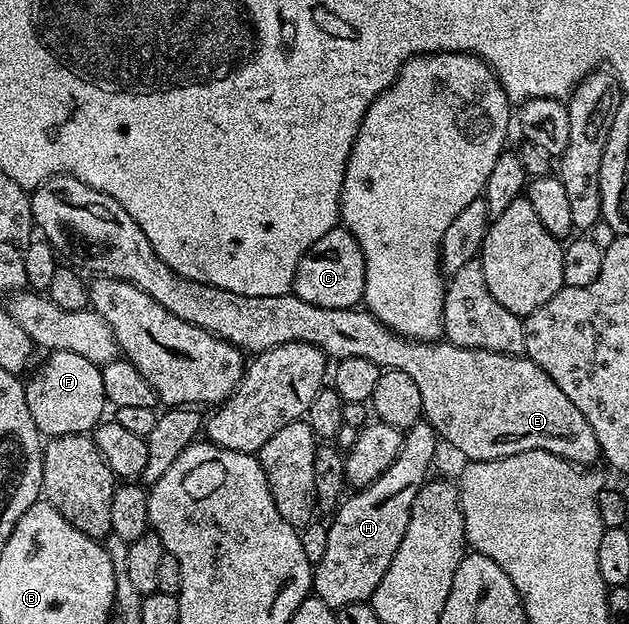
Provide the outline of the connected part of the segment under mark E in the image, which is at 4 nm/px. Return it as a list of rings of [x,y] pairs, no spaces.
[[[69,174],[51,175],[40,186],[30,191],[29,197],[31,221],[37,227],[38,233],[40,230],[43,233],[40,235],[50,242],[62,257],[64,254],[67,257],[64,259],[70,265],[84,271],[92,270],[92,275],[95,276],[120,278],[122,282],[133,284],[149,296],[153,296],[153,300],[157,300],[157,304],[173,312],[173,316],[224,338],[244,352],[258,355],[263,350],[277,348],[278,345],[289,344],[290,341],[304,341],[323,350],[331,360],[365,356],[383,370],[405,372],[417,383],[417,388],[421,392],[423,418],[435,429],[436,435],[446,445],[448,442],[457,453],[464,454],[464,459],[488,462],[505,456],[517,456],[517,452],[544,450],[561,456],[565,461],[573,462],[580,468],[590,467],[595,464],[591,462],[600,461],[597,436],[593,436],[589,420],[581,416],[573,400],[569,400],[569,396],[565,396],[565,392],[561,392],[561,388],[557,388],[557,384],[553,384],[547,373],[529,357],[461,348],[446,340],[413,342],[381,324],[381,320],[373,317],[366,308],[350,310],[317,308],[317,304],[305,304],[305,300],[301,300],[293,292],[281,296],[241,296],[225,288],[194,282],[173,272],[173,268],[169,268],[169,264],[165,264],[165,260],[161,260],[161,256],[153,252],[149,236],[141,232],[137,220],[133,220],[133,216],[129,216],[129,212],[125,212],[125,208],[121,208],[121,204],[117,204],[113,196],[105,196],[105,192],[97,192],[92,186],[86,186],[81,180],[72,178]]]

